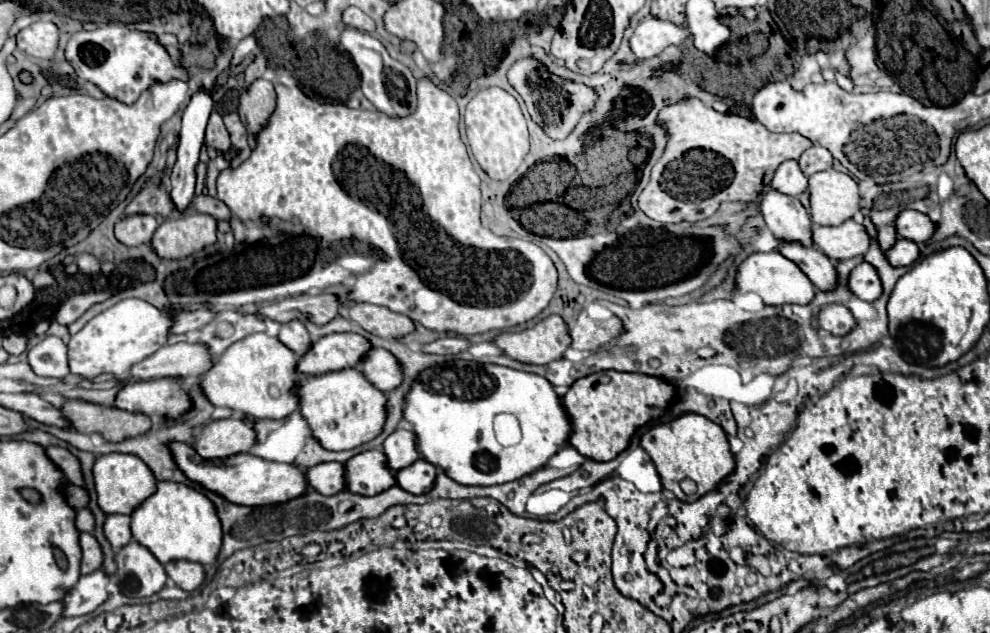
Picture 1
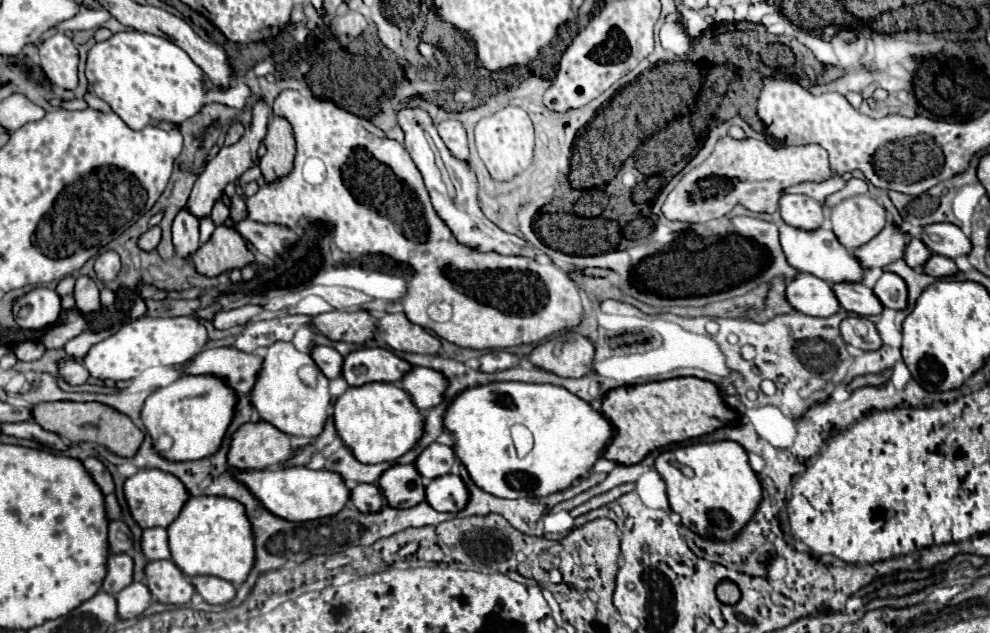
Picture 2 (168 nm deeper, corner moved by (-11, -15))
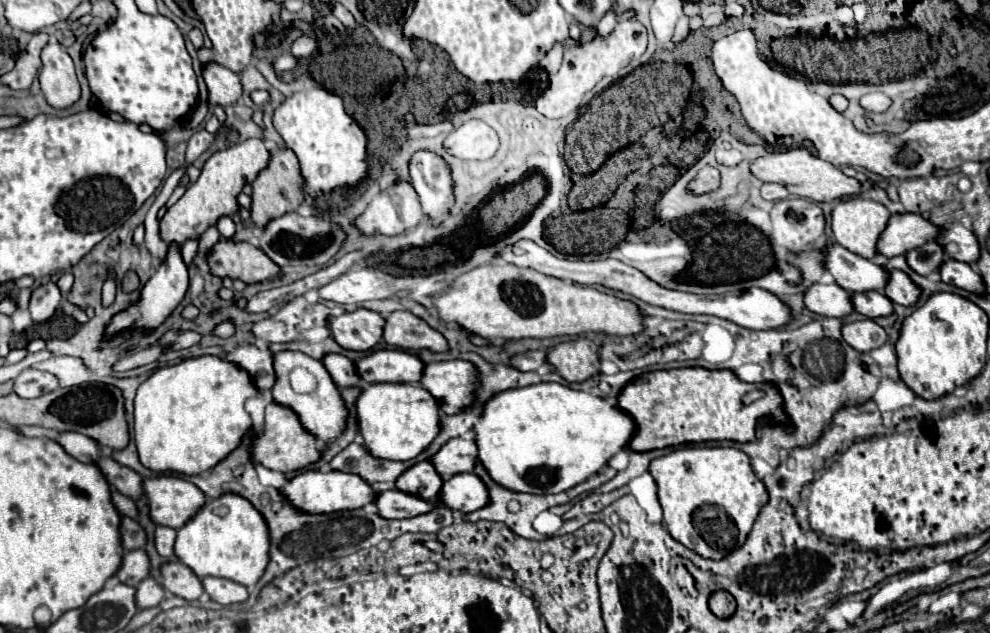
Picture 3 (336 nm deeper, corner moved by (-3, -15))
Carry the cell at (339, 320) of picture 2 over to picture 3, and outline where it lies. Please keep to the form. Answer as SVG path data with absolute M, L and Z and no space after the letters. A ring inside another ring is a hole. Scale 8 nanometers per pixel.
M367 308L345 312L343 316L329 320L337 344L355 352L367 352L379 344L383 338L383 324L383 316Z

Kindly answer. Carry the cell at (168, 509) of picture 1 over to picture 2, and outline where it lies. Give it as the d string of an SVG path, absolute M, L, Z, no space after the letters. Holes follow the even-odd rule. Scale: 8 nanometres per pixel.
M193 496L181 514L167 526L169 552L177 568L187 576L217 576L233 584L241 584L253 566L253 536L251 524L243 506L231 498Z

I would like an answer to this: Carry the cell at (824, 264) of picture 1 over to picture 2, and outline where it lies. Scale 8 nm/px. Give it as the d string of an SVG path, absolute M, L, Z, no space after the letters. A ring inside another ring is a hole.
M861 282L855 284L831 284L839 304L847 310L847 312L855 312L859 316L873 316L873 314L881 314L883 306L881 302L875 298L873 290L863 286Z

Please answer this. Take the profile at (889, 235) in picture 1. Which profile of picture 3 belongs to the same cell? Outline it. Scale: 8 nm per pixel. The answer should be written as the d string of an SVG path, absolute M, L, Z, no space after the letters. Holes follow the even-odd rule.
M935 240L923 244L923 248L915 248L915 250L907 252L907 262L909 262L909 266L911 266L917 274L921 274L921 276L929 276L931 272L939 272L943 260L945 260L943 246L937 244Z

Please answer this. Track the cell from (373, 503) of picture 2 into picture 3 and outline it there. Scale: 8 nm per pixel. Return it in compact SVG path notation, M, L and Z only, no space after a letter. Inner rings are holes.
M389 490L381 492L377 498L379 506L379 516L383 518L413 518L423 512L429 512L431 508L437 508L441 502L439 500L423 500L421 496L413 496L401 490Z

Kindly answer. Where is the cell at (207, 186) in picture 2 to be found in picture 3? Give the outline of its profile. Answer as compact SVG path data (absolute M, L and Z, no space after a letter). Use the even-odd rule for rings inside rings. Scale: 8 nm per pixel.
M249 138L245 142L233 144L223 152L215 152L203 166L199 180L187 188L187 192L167 208L165 216L159 220L159 236L165 242L183 244L185 240L197 240L209 226L215 226L221 216L235 216L239 212L237 196L245 184L251 184L255 176L269 164L269 150L263 140Z

